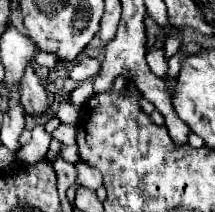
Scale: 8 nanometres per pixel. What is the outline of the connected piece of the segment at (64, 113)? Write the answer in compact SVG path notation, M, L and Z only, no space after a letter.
M64 101L64 103L60 103L60 107L58 107L58 119L62 121L62 123L68 123L68 125L76 125L76 119L78 119L78 111L72 107L72 103L68 103L68 101Z

